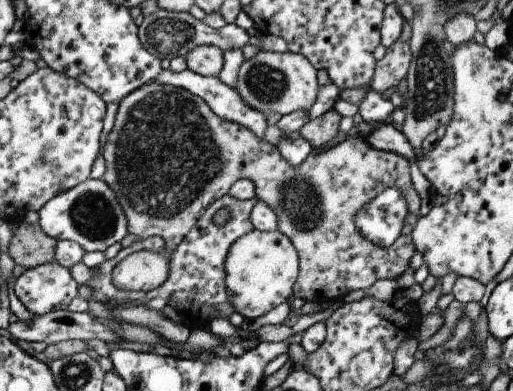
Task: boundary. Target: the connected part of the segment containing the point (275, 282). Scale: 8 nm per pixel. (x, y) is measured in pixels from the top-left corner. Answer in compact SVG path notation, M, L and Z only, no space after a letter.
M253 229L238 238L229 247L224 264L226 291L235 312L245 319L255 320L275 306L290 302L298 266L298 252L289 238L279 230Z

